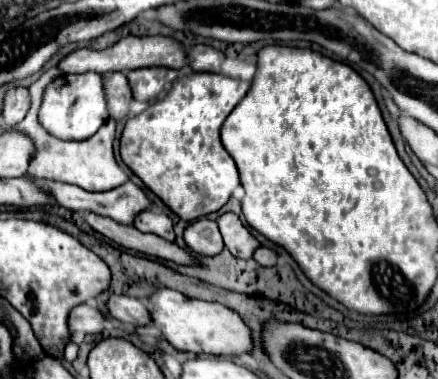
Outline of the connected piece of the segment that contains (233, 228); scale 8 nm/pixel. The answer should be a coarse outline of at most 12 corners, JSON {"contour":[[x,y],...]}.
{"contour":[[228,212],[216,222],[232,256],[248,260],[258,240]]}

